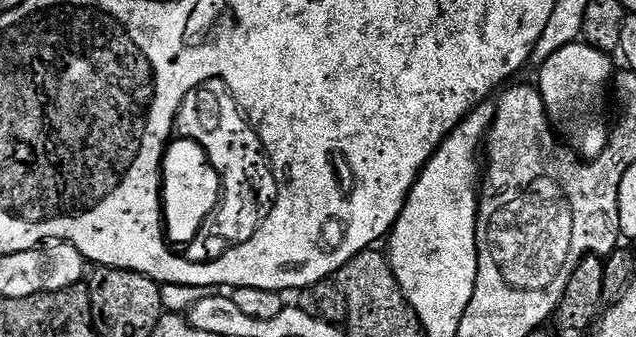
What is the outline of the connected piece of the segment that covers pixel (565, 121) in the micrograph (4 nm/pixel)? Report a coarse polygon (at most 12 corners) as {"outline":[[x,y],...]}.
{"outline":[[589,43],[540,66],[544,111],[579,158],[608,144],[614,66]]}

